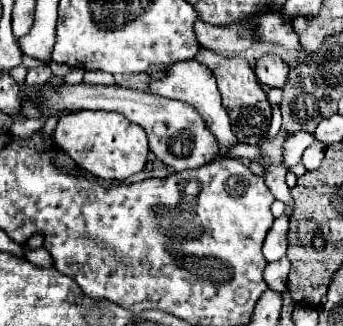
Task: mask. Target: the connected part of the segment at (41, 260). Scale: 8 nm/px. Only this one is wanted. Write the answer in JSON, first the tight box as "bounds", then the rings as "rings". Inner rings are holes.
{"bounds":[23,245,53,267],"rings":[[[23,245],[23,255],[25,255],[25,259],[27,261],[31,261],[31,263],[35,263],[37,267],[51,267],[53,265],[53,259],[51,259],[51,255],[47,253],[47,249],[45,247],[37,247],[37,249],[31,249],[31,247],[27,247],[27,245]]]}

